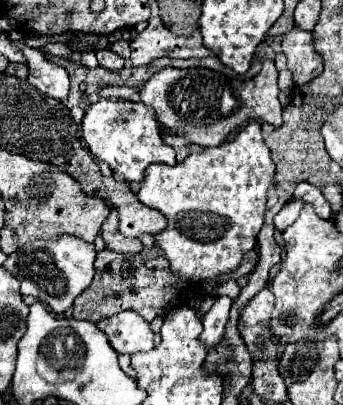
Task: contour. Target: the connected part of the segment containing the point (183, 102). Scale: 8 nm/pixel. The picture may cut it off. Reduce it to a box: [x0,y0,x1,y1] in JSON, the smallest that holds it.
[140,60,282,146]

